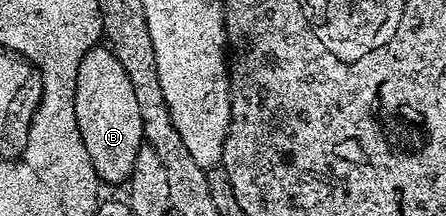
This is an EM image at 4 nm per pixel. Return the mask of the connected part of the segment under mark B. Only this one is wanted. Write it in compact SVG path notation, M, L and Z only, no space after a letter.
M107 46L91 47L78 65L74 117L78 121L82 145L86 145L86 153L90 153L90 165L94 165L97 180L101 184L127 184L134 169L134 157L138 157L138 149L145 146L142 112L138 110L126 69L122 69L118 57L114 57Z

